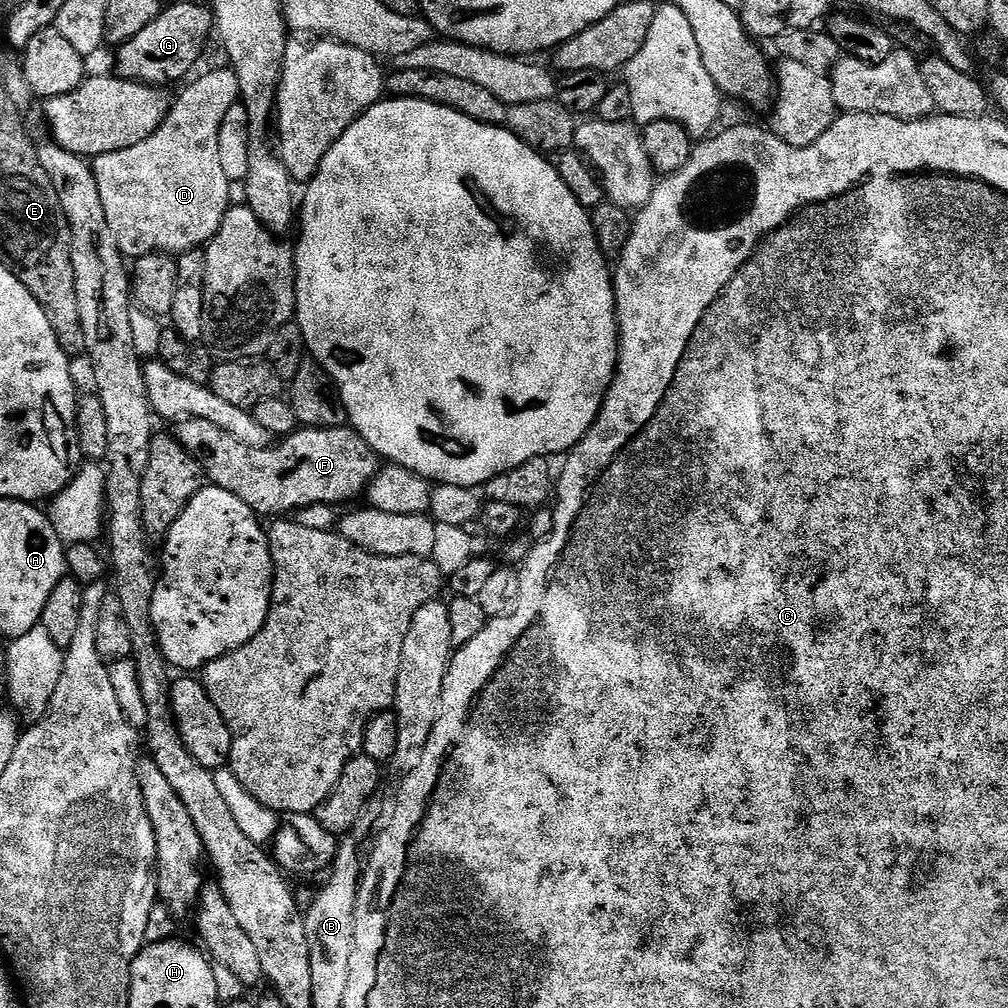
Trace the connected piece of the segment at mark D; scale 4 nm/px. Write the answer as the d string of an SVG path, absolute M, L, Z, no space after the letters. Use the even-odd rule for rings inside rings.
M231 67L216 68L213 72L204 72L180 97L175 97L174 103L168 109L167 118L160 123L160 129L150 138L138 142L138 146L129 146L117 152L102 154L91 161L92 173L98 182L98 194L102 196L102 210L106 212L106 222L110 225L110 234L114 234L114 242L118 242L118 250L125 258L135 258L145 256L151 252L163 252L165 254L179 254L181 252L190 252L200 250L207 245L209 240L215 238L218 230L222 226L222 218L229 210L232 196L233 185L226 178L226 170L222 170L222 161L218 154L218 134L222 122L226 118L226 110L234 106L240 99L240 86L238 78Z

